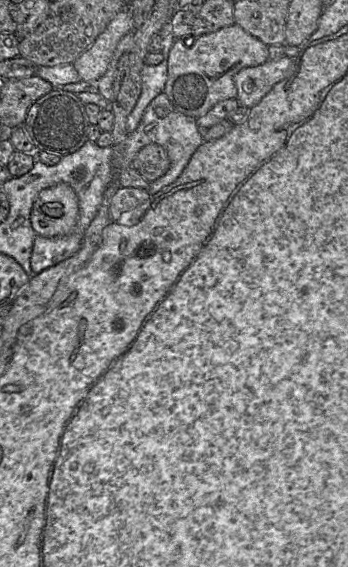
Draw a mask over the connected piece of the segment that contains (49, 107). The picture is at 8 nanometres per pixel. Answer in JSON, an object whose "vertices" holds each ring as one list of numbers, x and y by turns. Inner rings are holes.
{"vertices":[[53,89,29,107,23,124,34,145,34,152,48,152,59,156,74,153,87,138,88,121,85,104,72,92]]}

